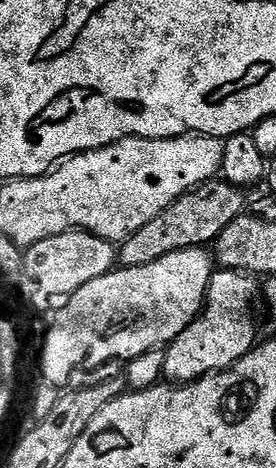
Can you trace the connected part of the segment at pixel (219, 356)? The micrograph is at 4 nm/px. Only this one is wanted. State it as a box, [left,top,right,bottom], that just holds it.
[164,270,258,385]

